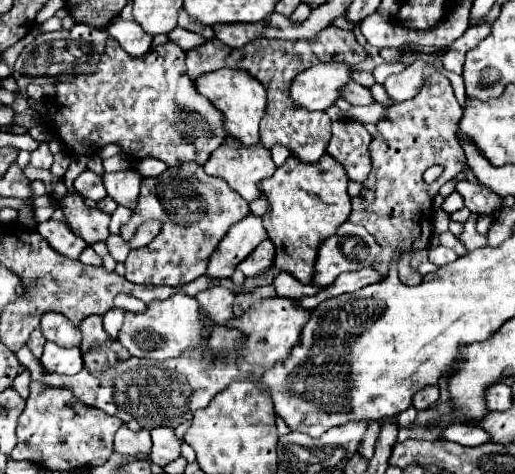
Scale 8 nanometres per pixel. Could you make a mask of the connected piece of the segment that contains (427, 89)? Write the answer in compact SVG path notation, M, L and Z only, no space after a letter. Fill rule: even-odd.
M440 73L426 77L424 89L410 101L388 107L386 117L378 123L378 133L370 143L372 171L358 197L352 199L350 221L366 227L382 247L372 267L388 275L388 263L406 251L426 249L430 245L432 199L438 189L456 177L466 167L464 151L458 145L456 132L463 109L460 107L450 81ZM440 163L444 173L432 185L426 185L422 173L426 167Z

